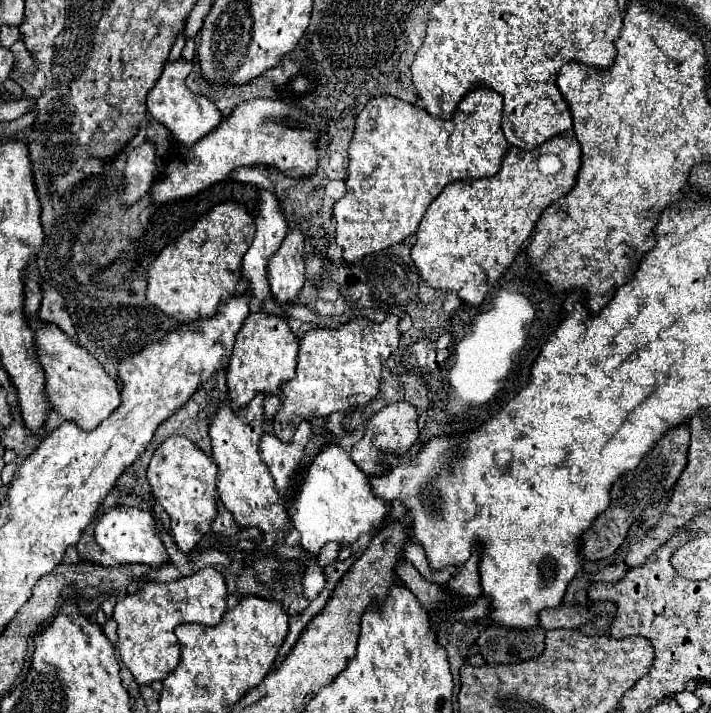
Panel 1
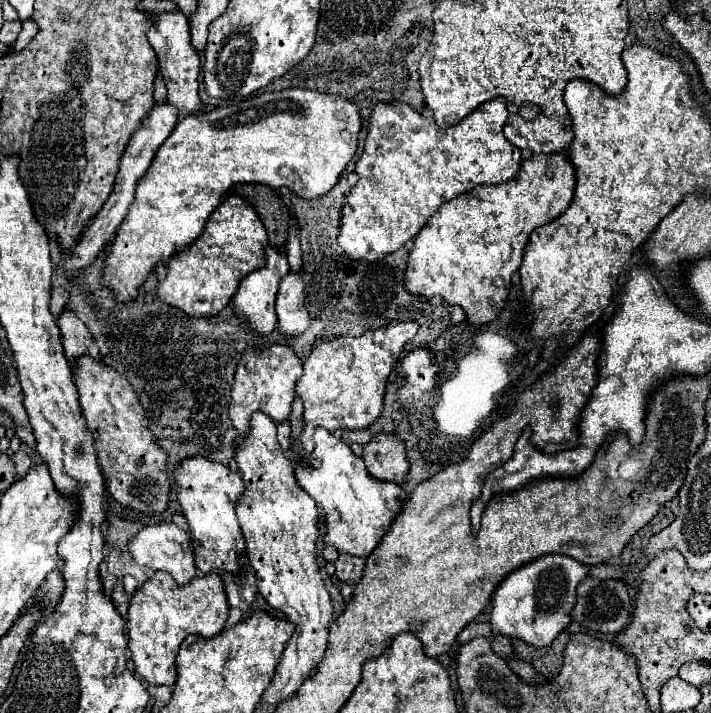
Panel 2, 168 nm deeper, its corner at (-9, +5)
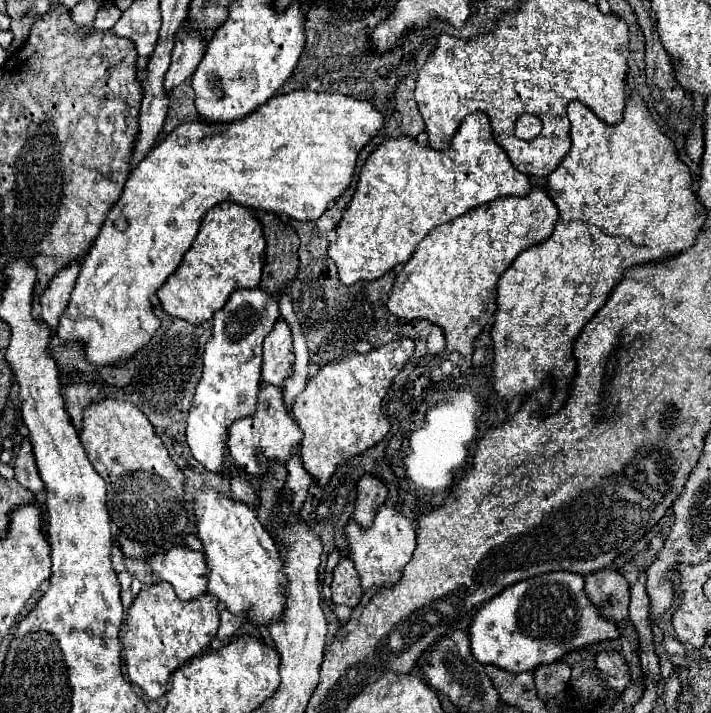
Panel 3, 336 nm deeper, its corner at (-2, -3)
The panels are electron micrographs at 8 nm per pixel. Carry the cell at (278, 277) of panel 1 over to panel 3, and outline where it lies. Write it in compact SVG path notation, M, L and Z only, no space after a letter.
M278 319L272 333L264 341L264 361L262 361L262 383L276 385L284 389L284 381L294 373L294 351L292 333L284 319Z

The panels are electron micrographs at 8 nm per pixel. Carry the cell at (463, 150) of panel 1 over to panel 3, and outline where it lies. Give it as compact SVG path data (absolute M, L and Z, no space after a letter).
M482 113L468 115L460 131L454 135L450 149L432 151L430 147L420 147L414 139L384 139L382 145L368 157L354 199L350 207L344 211L340 225L336 227L338 239L328 247L328 255L334 259L338 267L338 277L344 285L354 285L356 281L376 281L384 273L392 271L396 265L404 265L416 245L438 225L448 223L474 207L496 201L506 195L524 197L530 193L530 177L520 173L504 153L504 149L494 141L490 119Z

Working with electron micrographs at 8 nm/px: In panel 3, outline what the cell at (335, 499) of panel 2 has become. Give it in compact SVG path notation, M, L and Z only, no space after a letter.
M382 505L374 517L374 523L370 529L362 531L356 523L346 525L346 539L350 547L350 559L356 565L356 571L360 573L362 589L370 587L394 587L394 583L400 579L404 565L410 561L414 547L416 547L416 529L410 519L406 519L396 507Z

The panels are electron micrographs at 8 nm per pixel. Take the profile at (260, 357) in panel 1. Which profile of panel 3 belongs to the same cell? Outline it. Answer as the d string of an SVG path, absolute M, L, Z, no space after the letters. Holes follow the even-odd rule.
M262 385L258 393L258 409L252 417L248 419L238 419L232 423L228 431L228 449L234 459L234 463L244 469L252 477L264 477L270 473L270 465L274 461L286 463L290 457L300 453L300 443L304 439L302 431L294 423L294 419L286 413L284 401L282 401L282 391L274 385ZM258 453L264 455L264 463L260 463Z

